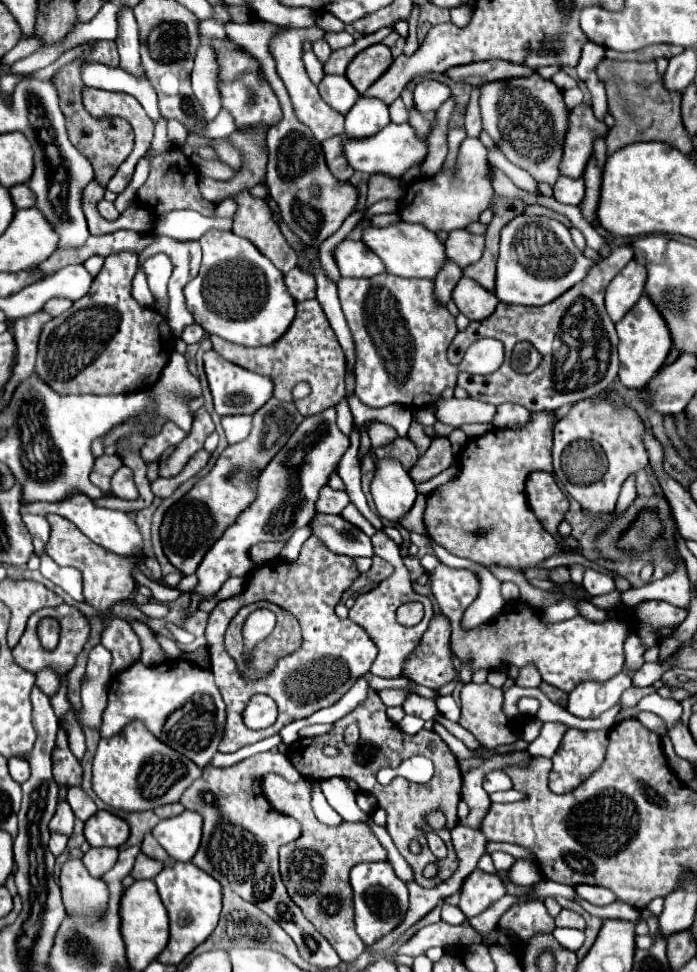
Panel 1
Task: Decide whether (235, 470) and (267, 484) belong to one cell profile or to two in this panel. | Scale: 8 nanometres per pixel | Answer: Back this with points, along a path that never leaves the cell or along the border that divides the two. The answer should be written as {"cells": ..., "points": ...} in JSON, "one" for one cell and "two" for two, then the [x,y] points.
{"cells":"two","points":[[211,547],[222,536],[222,533],[232,523],[236,522],[240,513],[245,508],[248,508],[253,503],[253,500],[256,500],[256,478]]}

